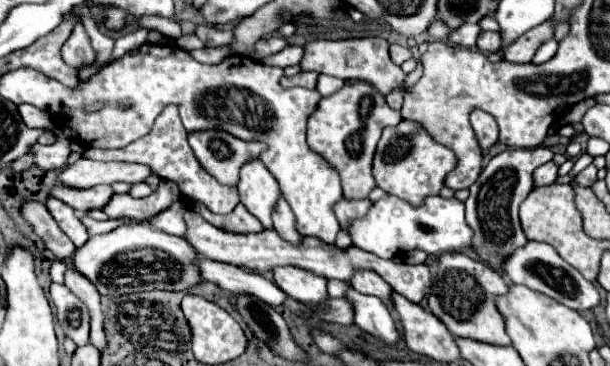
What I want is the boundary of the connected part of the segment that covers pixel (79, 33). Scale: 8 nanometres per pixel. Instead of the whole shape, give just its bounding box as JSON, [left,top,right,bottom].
[61,23,95,69]

